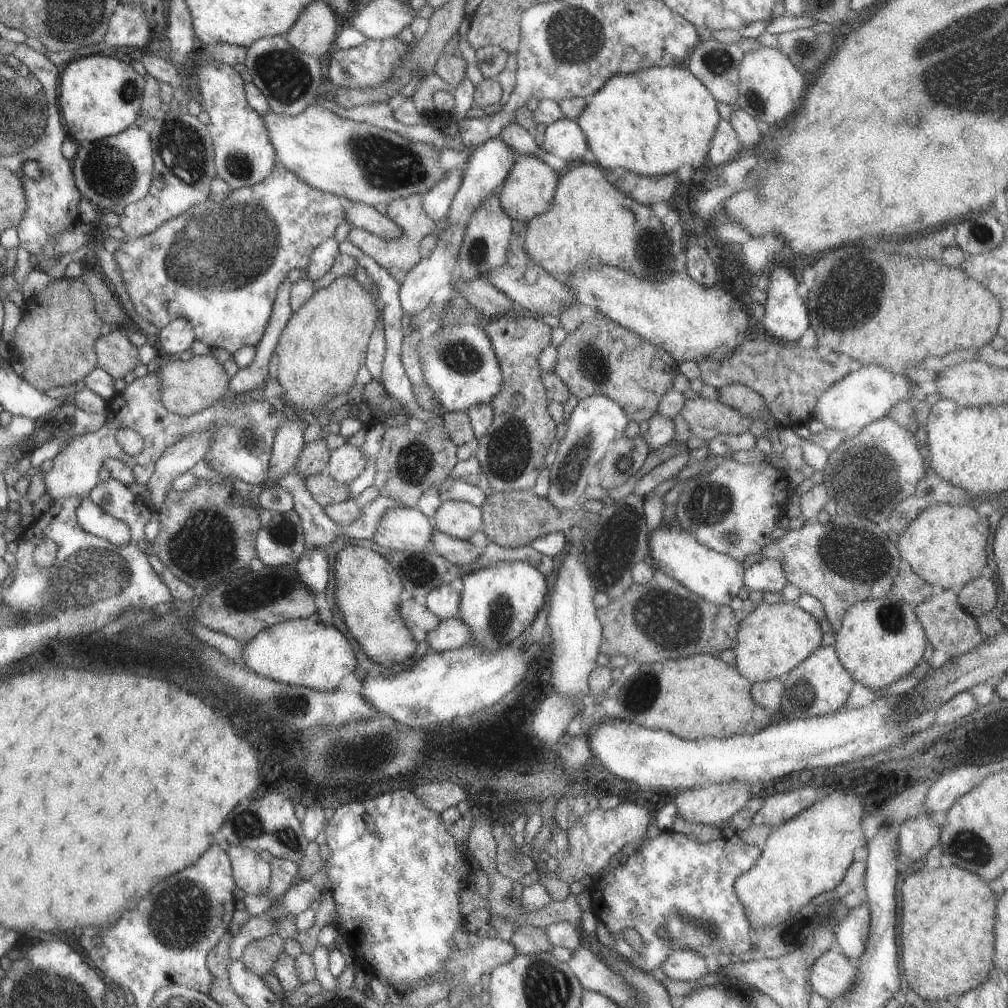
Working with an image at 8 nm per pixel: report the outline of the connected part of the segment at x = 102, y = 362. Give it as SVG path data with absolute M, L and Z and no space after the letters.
M113 328L106 336L100 335L94 343L97 366L103 368L112 378L131 377L131 373L140 365L139 348L135 347L122 328Z

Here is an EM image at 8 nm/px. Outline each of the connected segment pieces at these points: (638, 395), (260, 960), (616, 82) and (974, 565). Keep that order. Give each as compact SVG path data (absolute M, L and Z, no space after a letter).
M601 312L586 318L580 326L566 335L557 348L557 361L553 373L566 384L572 396L579 400L590 395L604 395L620 405L626 416L634 422L649 421L657 413L661 396L673 388L675 376L679 373L679 362L663 348L649 343L644 337L611 321Z
M279 934L268 935L251 942L242 953L240 960L248 970L263 977L273 972L276 958L284 952L284 940Z
M653 66L633 75L614 75L588 98L582 114L575 121L580 125L596 162L606 170L662 176L676 173L686 164L690 164L694 171L704 170L710 141L721 121L718 109L719 102L704 83L684 66Z
M940 503L929 506L898 535L899 556L926 582L945 589L958 590L969 580L979 576L987 565L989 522L976 509L968 505Z

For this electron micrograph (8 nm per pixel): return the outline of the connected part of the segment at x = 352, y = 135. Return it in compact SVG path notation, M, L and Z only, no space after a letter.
M310 103L302 112L299 112L294 116L279 115L272 111L266 111L261 116L261 121L265 126L265 131L267 132L267 137L272 143L274 150L276 151L276 165L281 167L286 167L290 172L293 172L300 180L303 180L310 187L321 190L322 192L332 193L344 198L348 201L372 205L373 207L377 204L388 204L393 200L399 198L406 198L414 193L426 193L428 192L436 183L439 183L448 171L444 171L440 168L437 163L437 156L442 151L437 151L433 148L431 144L422 144L417 142L412 142L411 140L405 139L402 135L395 133L394 131L389 131L388 129L381 129L376 125L370 124L366 121L353 121L340 115L337 115L333 111L322 107L318 103Z

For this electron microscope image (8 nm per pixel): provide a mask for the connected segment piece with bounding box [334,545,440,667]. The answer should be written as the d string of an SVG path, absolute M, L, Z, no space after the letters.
M348 545L335 557L334 600L350 634L373 661L388 667L406 660L418 645L410 634L410 629L420 628L424 632L430 632L440 620L414 598L400 602L400 593L404 592L402 581L398 578L396 569L380 553Z

